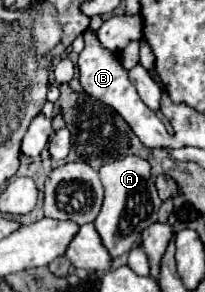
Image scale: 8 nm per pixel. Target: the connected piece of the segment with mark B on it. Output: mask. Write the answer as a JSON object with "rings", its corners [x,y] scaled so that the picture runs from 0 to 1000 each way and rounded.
{"rings":[[[429,99],[410,113],[410,140],[420,161],[400,168],[390,195],[380,195],[380,236],[390,236],[390,291],[410,305],[420,325],[439,325],[449,339],[556,366],[566,387],[634,428],[634,442],[654,449],[654,462],[712,497],[712,503],[829,503],[820,497],[820,449],[800,435],[800,421],[771,408],[771,394],[751,380],[732,380],[702,346],[683,339],[663,298],[644,291],[644,277],[624,271],[624,243],[595,229],[576,188],[556,175],[527,175],[517,161],[498,161],[488,134],[468,134],[468,106]]]}

